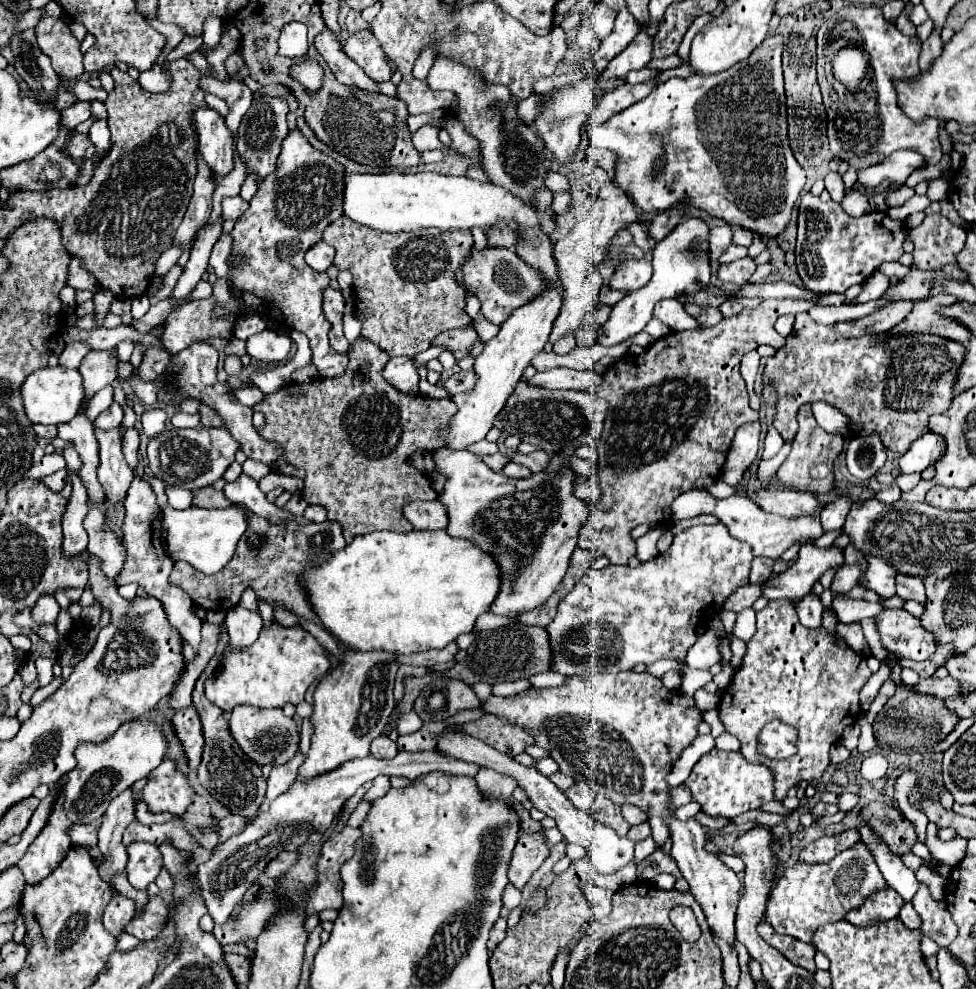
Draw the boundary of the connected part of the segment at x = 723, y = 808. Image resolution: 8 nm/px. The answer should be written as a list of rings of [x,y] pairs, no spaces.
[[[712,749],[698,759],[690,777],[684,781],[692,801],[700,803],[700,811],[710,817],[736,817],[750,809],[758,809],[774,799],[774,777],[768,767],[748,763],[742,753]]]

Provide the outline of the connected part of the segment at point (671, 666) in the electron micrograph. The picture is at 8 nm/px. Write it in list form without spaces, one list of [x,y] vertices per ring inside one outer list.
[[[656,661],[652,665],[646,667],[646,673],[654,675],[654,677],[662,677],[666,671],[678,671],[682,673],[682,665],[676,663],[676,661]]]

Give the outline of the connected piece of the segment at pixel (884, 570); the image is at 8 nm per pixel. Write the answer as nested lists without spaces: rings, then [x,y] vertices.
[[[864,554],[864,556],[867,556],[868,569],[858,579],[858,585],[878,593],[884,599],[894,597],[896,595],[896,587],[894,587],[894,573],[896,573],[896,569],[890,563],[882,561],[880,557],[874,557],[870,554]]]

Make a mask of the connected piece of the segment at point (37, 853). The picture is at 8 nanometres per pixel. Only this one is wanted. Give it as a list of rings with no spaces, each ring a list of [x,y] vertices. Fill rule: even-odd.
[[[64,793],[58,795],[54,815],[50,815],[50,825],[42,829],[34,845],[30,845],[26,855],[16,863],[16,867],[26,877],[26,883],[38,883],[48,877],[48,873],[52,873],[60,865],[70,849],[70,839],[66,835],[70,823],[62,817],[62,797]],[[44,867],[50,867],[50,871],[44,871]]]

